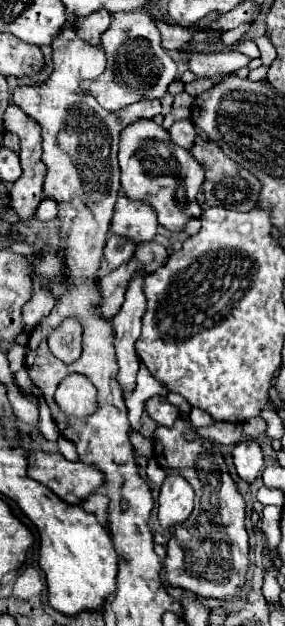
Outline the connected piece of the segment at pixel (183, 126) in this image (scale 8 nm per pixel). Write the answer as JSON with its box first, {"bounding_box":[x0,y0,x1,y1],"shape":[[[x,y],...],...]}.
{"bounding_box":[170,119,196,149],"shape":[[[190,119],[176,121],[176,123],[170,127],[170,135],[172,135],[174,143],[178,143],[178,145],[184,147],[184,149],[190,149],[192,143],[194,143],[194,137],[196,137],[194,123],[192,123]]]}

